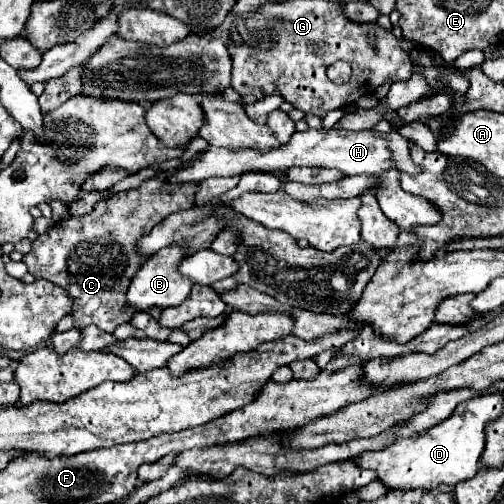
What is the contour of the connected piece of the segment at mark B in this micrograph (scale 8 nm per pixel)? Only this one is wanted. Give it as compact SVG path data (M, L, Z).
M178 245L178 247L164 247L162 251L154 253L144 267L138 271L138 275L132 279L130 287L128 287L128 301L132 307L136 307L138 311L148 311L154 305L160 305L162 309L166 307L174 307L180 305L192 289L192 279L186 279L180 275L178 267L182 263L184 257L188 257L188 251L182 251L182 247L186 245Z

